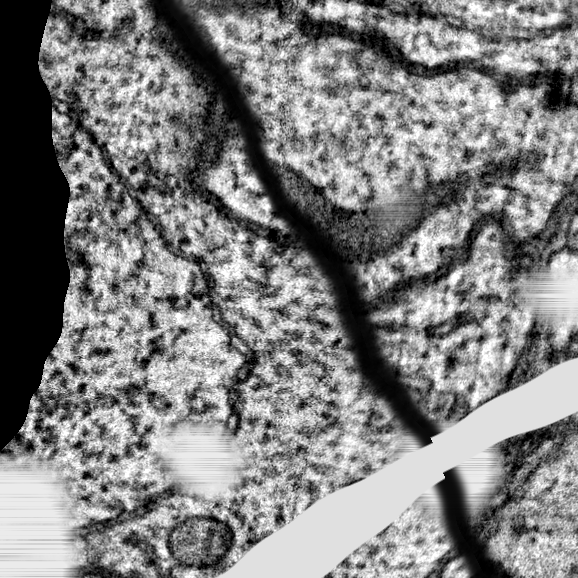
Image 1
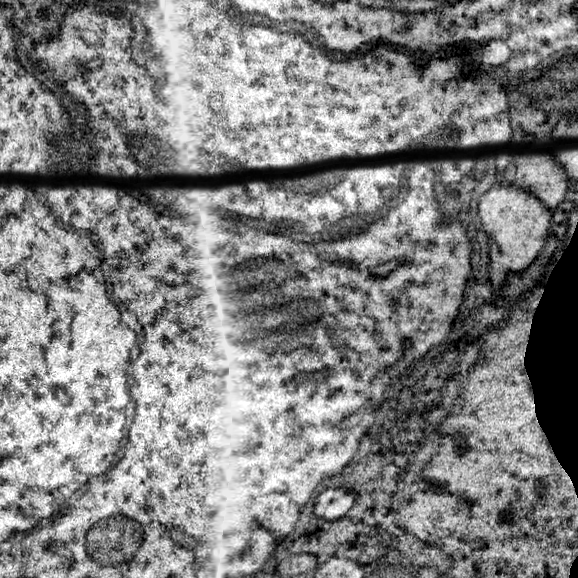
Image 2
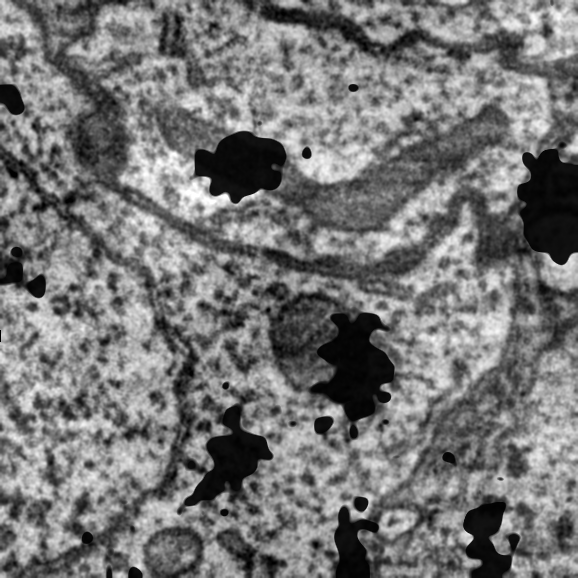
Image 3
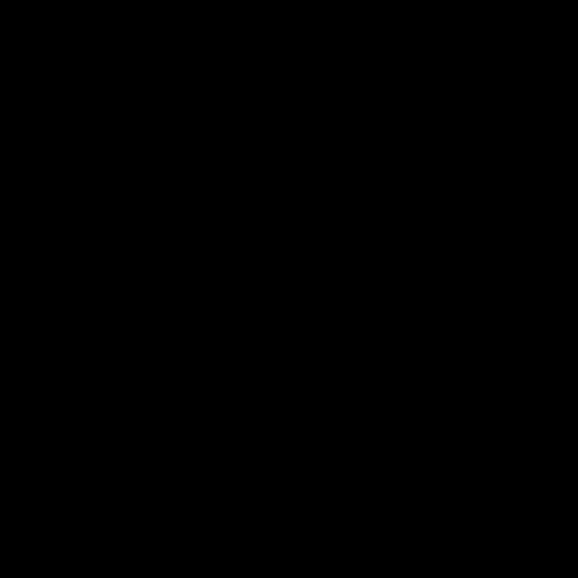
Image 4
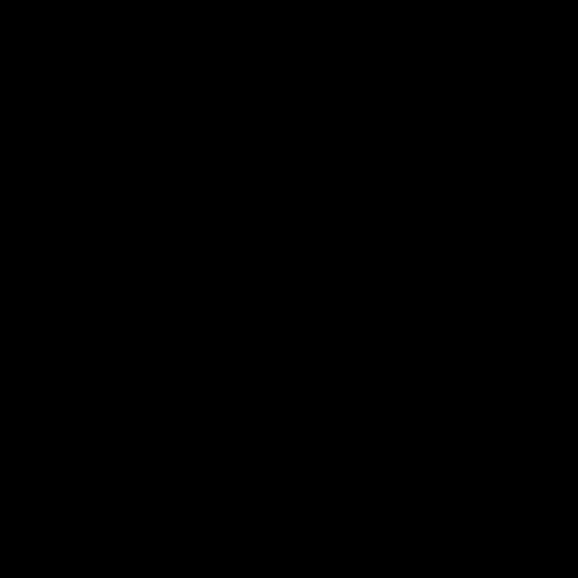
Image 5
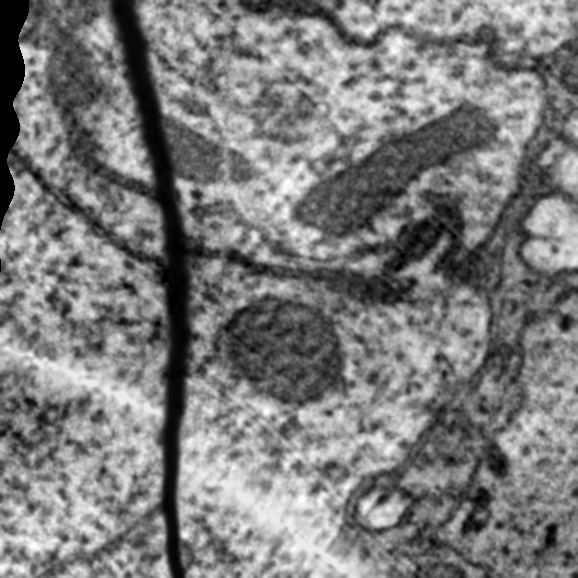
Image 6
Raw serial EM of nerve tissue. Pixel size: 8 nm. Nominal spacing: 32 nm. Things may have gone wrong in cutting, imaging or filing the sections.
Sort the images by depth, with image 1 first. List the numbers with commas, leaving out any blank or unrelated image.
1, 2, 3, 6

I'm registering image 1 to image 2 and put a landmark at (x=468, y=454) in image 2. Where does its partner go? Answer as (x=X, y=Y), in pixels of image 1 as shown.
(x=524, y=535)

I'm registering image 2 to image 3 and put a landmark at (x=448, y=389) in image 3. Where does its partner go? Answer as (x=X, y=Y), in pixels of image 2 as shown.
(x=395, y=365)

